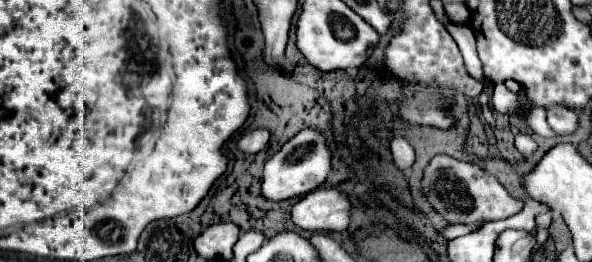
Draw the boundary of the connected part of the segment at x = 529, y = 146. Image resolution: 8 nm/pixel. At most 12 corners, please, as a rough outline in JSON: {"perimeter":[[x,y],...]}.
{"perimeter":[[529,134],[515,136],[515,148],[525,158],[537,152]]}

